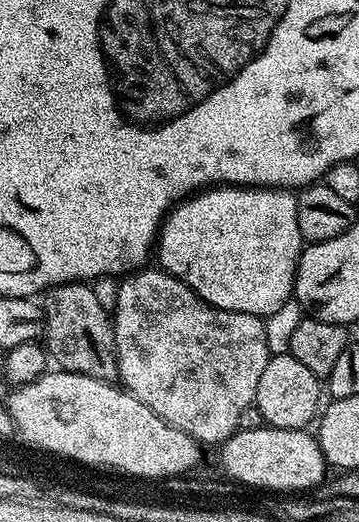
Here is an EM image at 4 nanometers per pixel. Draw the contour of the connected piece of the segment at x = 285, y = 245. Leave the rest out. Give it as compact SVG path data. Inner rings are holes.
M240 185L207 187L178 202L167 212L166 220L158 231L157 264L184 282L209 305L265 319L293 296L294 272L298 269L298 259L304 248L300 223L296 223L297 206L297 196L288 189Z

